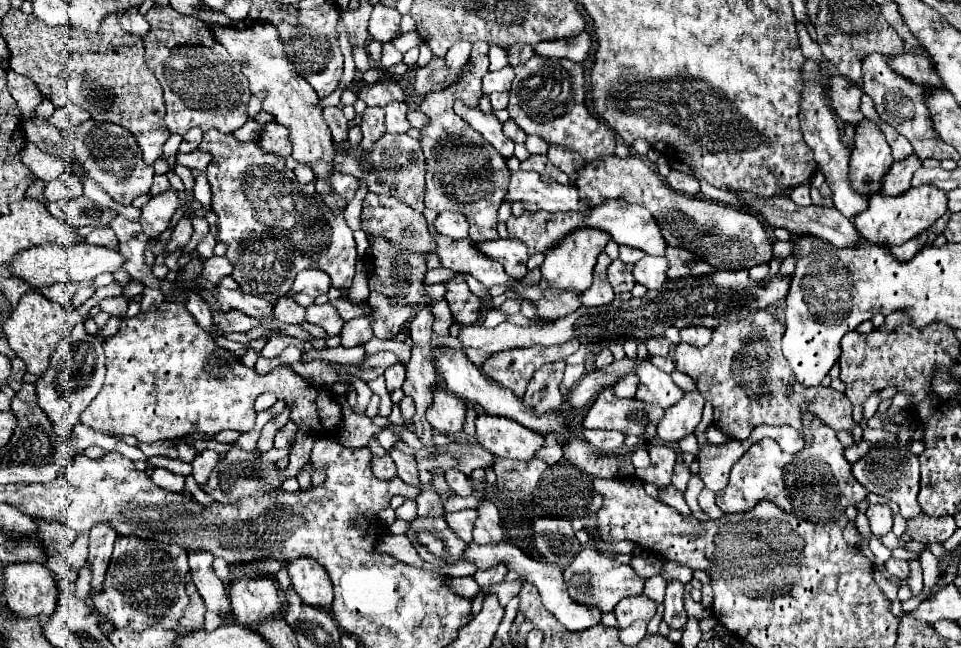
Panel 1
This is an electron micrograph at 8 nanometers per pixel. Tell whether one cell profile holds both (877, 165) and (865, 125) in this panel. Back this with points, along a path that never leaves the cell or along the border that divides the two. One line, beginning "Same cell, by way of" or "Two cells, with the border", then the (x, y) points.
Same cell, by way of (874, 153)

